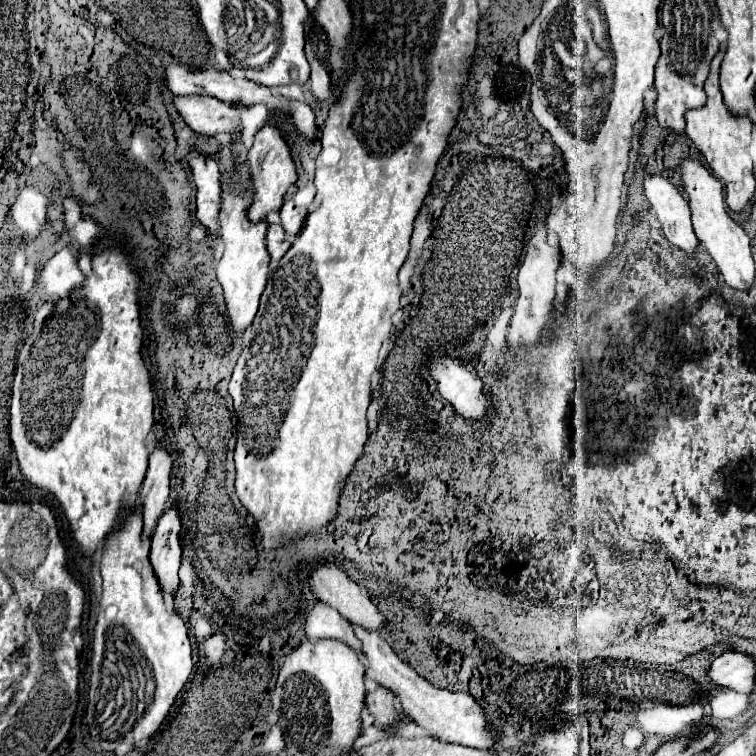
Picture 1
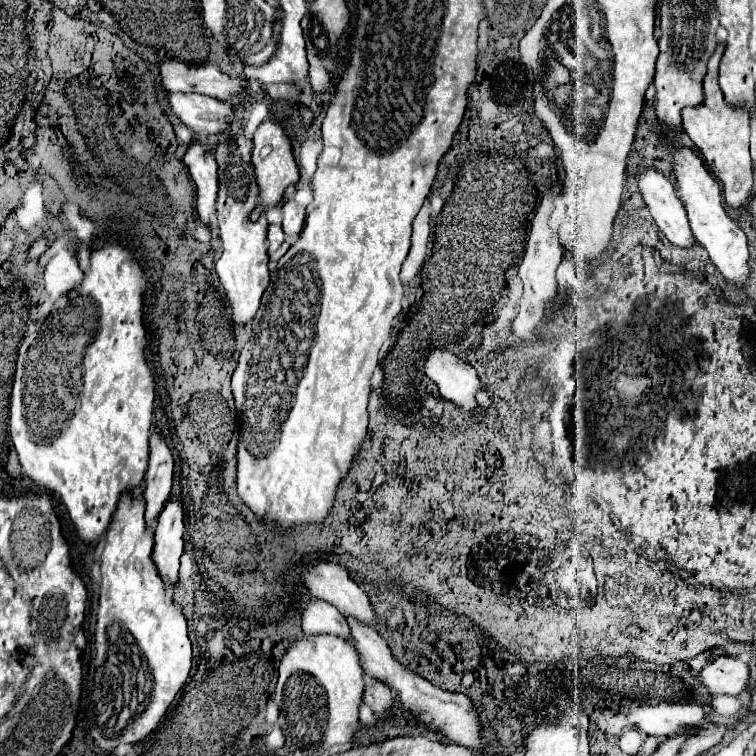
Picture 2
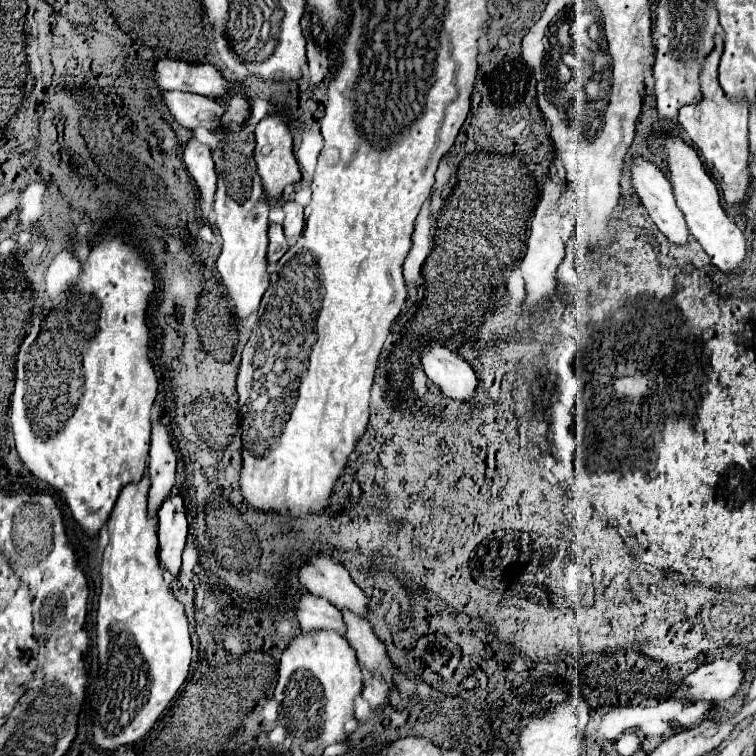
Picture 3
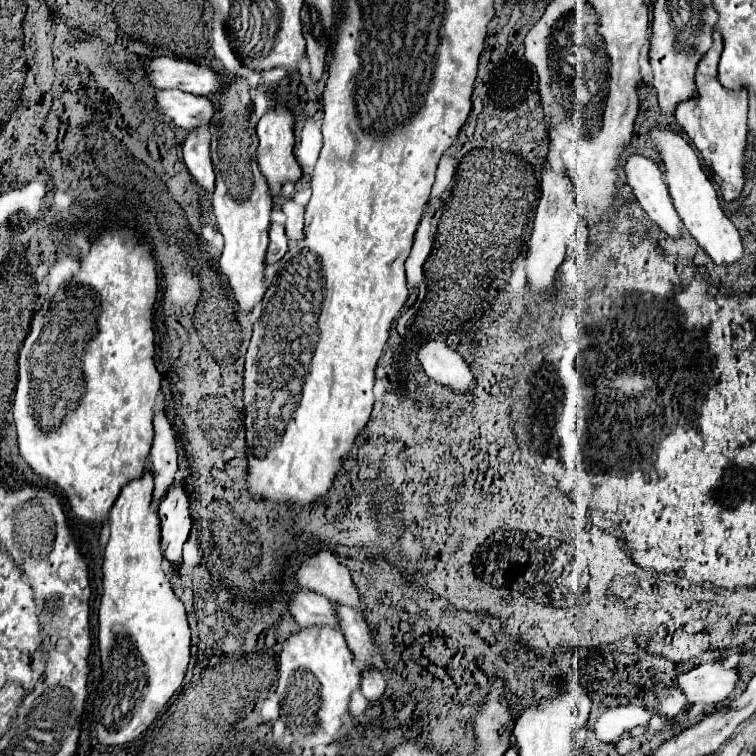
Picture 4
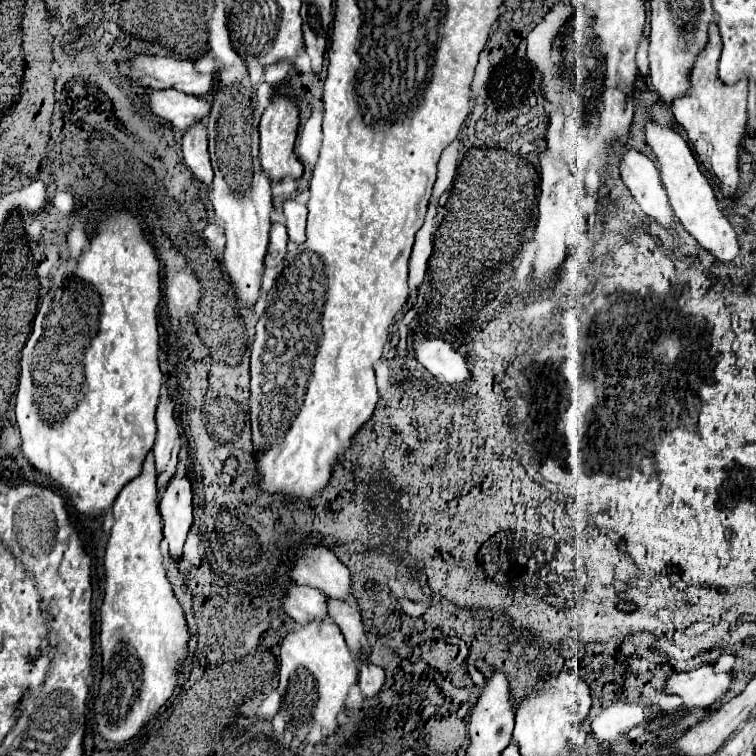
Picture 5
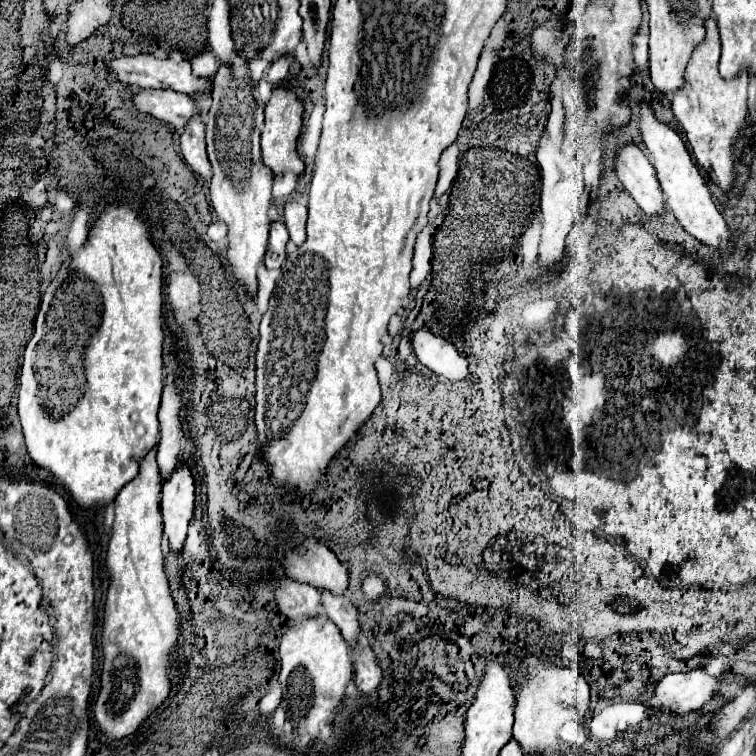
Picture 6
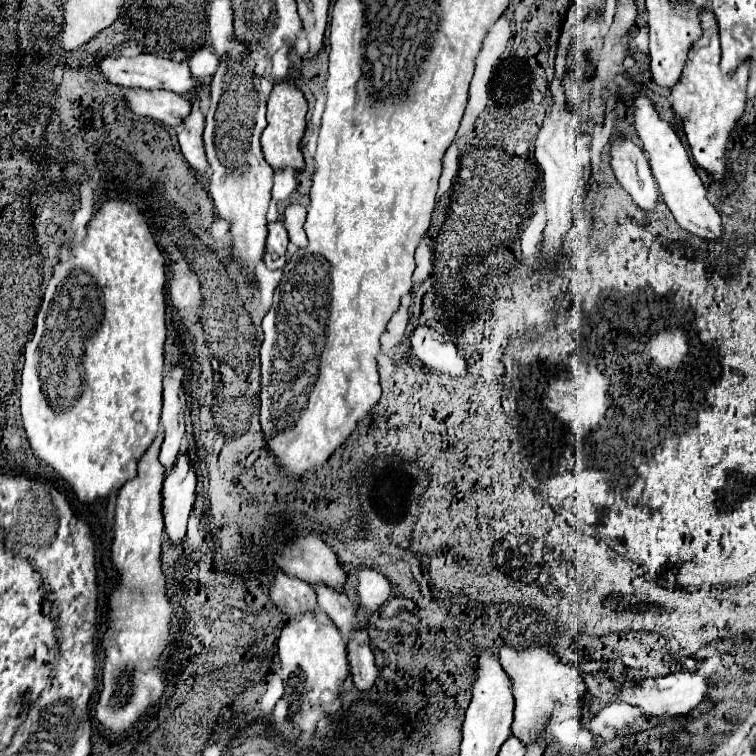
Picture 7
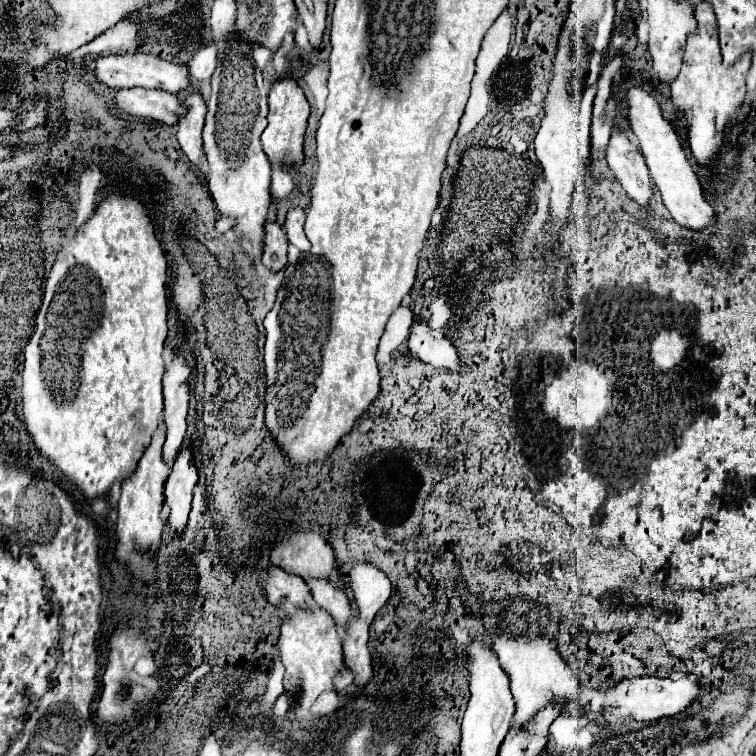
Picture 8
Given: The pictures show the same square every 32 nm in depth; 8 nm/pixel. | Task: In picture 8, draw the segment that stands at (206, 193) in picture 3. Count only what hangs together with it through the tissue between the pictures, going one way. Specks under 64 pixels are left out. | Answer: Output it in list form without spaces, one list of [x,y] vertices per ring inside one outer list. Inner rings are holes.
[[[190,92],[184,96],[184,104],[188,106],[188,112],[178,120],[178,142],[192,166],[202,168],[204,166],[204,148],[202,148],[202,128],[204,128],[204,116],[206,106],[198,92]]]

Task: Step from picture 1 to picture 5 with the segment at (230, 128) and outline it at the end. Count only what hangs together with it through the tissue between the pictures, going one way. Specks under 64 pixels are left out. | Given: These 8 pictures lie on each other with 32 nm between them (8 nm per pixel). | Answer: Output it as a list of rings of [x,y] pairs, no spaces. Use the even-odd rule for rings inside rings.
[[[152,90],[146,102],[156,116],[170,120],[176,128],[182,130],[204,122],[210,116],[210,104],[204,98],[178,90]]]

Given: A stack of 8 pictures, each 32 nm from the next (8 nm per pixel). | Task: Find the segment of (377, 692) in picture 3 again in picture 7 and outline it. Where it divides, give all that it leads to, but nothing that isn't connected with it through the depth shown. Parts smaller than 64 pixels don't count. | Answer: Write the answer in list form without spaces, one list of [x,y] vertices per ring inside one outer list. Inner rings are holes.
[[[358,628],[356,636],[352,636],[352,640],[348,642],[348,656],[350,656],[352,680],[356,688],[362,692],[368,692],[376,684],[380,670],[374,662],[374,654],[368,646],[368,634],[364,630]]]

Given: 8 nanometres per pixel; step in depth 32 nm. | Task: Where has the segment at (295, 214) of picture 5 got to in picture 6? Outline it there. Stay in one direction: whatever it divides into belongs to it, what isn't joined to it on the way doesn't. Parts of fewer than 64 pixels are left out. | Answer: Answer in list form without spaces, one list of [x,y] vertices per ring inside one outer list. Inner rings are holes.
[[[288,202],[284,206],[284,224],[288,228],[290,240],[298,246],[306,240],[306,212],[308,208],[298,202]]]

